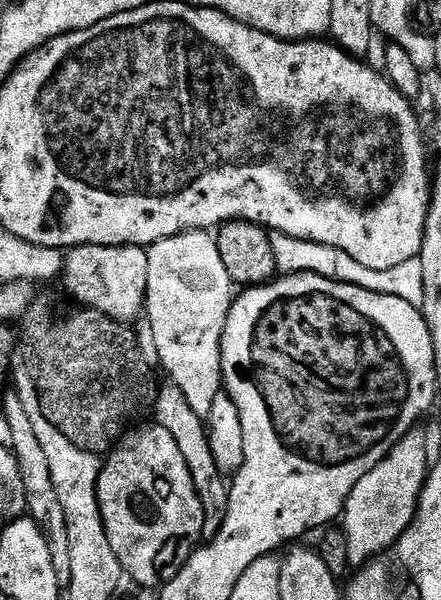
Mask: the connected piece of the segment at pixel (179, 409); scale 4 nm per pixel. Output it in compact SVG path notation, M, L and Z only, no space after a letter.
M164 385L163 391L158 391L157 397L153 402L153 411L155 410L154 421L161 428L169 431L169 436L177 440L177 448L181 448L181 456L185 458L185 464L189 468L189 476L193 478L195 491L201 500L201 508L205 512L205 524L203 533L207 536L214 536L221 528L223 517L227 511L227 492L228 483L224 475L220 474L219 466L215 463L215 457L211 451L211 442L208 433L204 430L202 419L196 416L196 413L189 408L189 404L181 392L175 386Z

